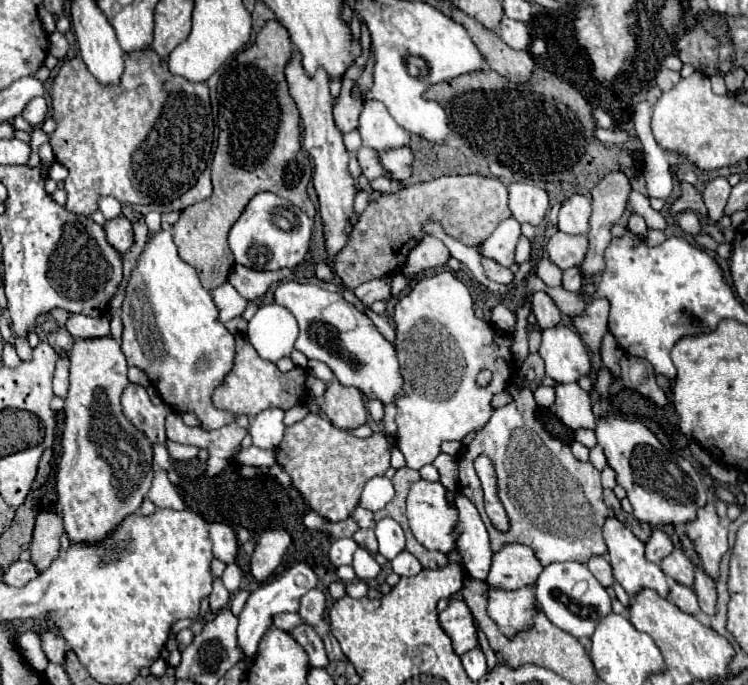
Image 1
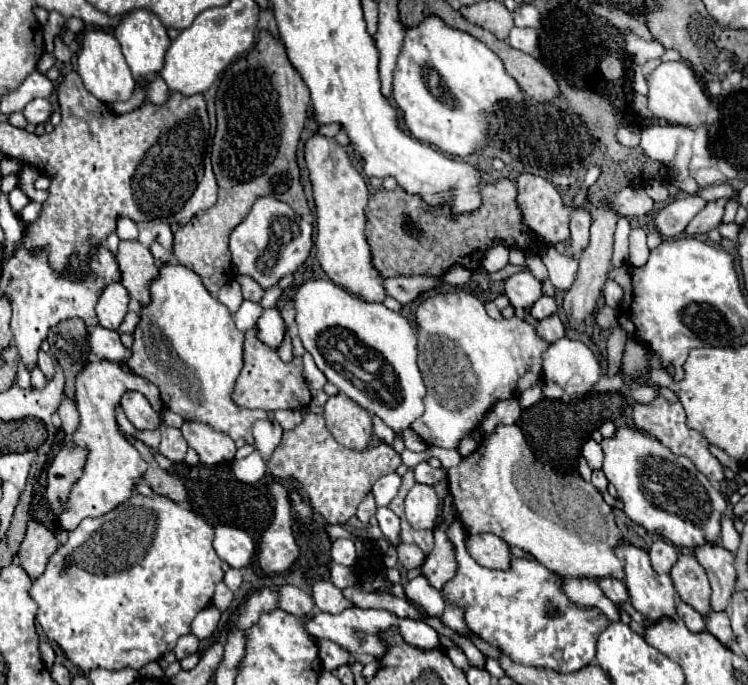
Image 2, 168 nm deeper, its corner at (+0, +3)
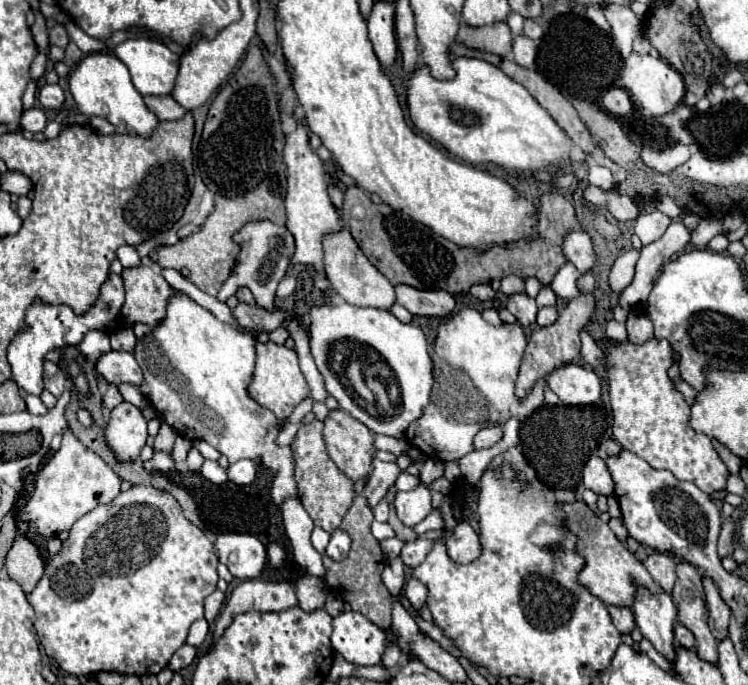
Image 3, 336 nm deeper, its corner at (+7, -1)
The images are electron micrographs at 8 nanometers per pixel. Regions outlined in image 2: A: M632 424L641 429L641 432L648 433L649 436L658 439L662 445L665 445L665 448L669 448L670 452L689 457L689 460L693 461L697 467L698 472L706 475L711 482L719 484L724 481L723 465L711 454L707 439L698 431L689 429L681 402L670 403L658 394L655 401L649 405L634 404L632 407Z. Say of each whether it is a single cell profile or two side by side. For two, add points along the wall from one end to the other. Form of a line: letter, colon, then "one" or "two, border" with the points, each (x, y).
A: one

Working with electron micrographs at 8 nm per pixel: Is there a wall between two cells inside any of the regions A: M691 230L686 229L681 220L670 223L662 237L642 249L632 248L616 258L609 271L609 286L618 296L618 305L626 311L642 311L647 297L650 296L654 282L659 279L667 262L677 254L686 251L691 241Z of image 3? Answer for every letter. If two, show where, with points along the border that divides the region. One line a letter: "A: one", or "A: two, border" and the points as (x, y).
A: two, border (641, 249), (634, 265), (631, 281), (619, 294)

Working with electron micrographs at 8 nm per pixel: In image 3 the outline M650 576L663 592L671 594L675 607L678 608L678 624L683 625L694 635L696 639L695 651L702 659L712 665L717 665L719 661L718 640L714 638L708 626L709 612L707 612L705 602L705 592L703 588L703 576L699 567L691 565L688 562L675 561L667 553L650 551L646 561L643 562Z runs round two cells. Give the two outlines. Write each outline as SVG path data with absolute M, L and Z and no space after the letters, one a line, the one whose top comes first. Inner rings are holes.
M650 551L643 565L652 579L662 587L663 592L671 594L677 578L677 561L667 553Z
M677 561L676 574L671 596L678 608L678 624L694 635L698 657L702 661L717 665L719 641L714 638L708 626L709 612L706 608L702 573L695 565Z

